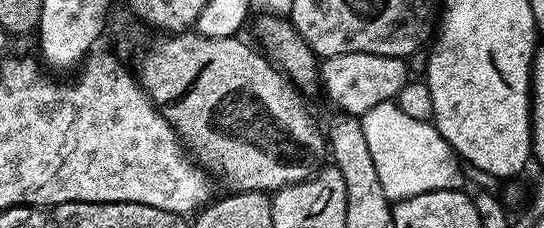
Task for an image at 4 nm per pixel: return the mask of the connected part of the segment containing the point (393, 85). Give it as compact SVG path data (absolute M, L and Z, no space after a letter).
M344 53L320 63L320 84L326 95L347 116L361 117L372 105L397 100L400 89L408 81L407 60L380 57L376 53Z

